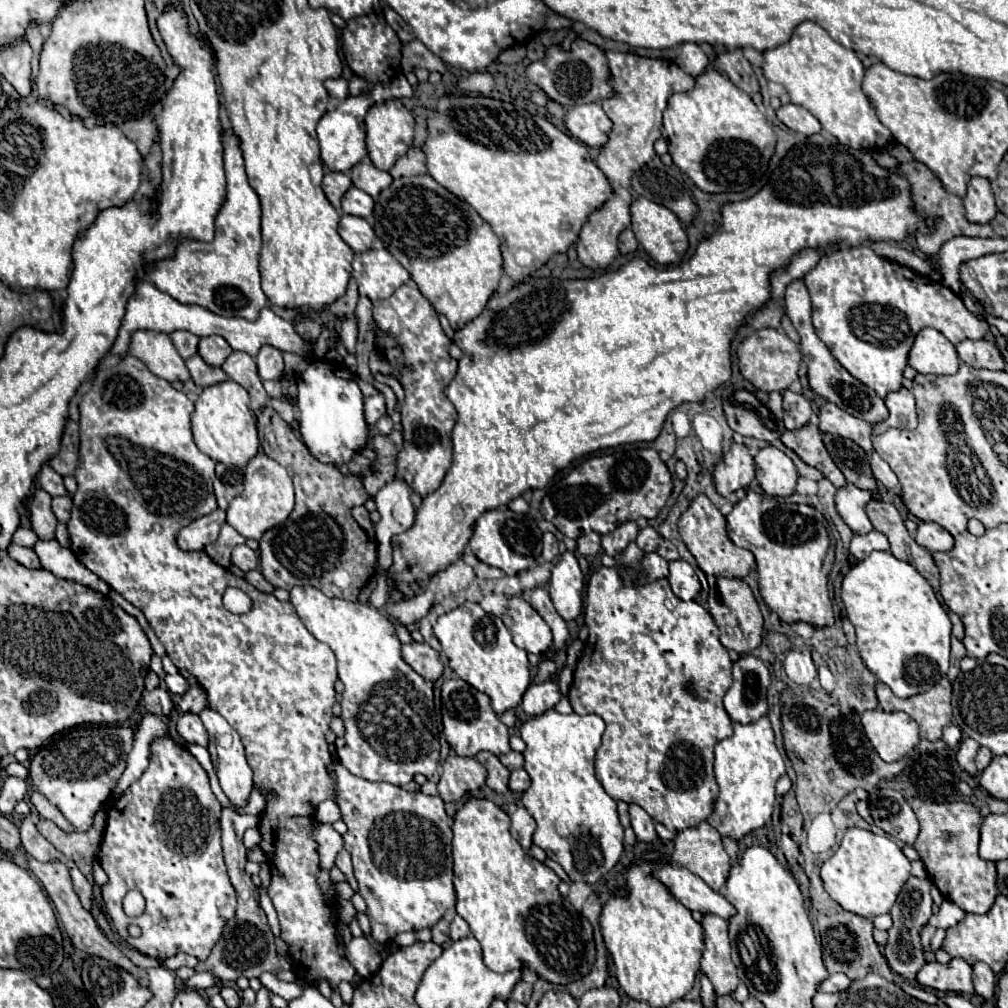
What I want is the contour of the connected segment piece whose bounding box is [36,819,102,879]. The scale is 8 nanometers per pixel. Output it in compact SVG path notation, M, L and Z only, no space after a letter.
M40 819L36 827L60 853L70 857L80 867L80 871L88 879L92 879L92 863L98 857L100 841L102 841L100 833L96 833L94 829L86 831L86 833L76 833L76 831L66 833L48 819Z

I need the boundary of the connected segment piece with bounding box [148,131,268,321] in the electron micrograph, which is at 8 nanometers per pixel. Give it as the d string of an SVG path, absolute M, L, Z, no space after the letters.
M226 131L224 169L228 179L228 193L226 203L216 217L214 241L182 241L176 249L174 259L164 259L158 261L156 267L148 267L148 277L160 291L168 293L180 303L200 305L222 317L242 317L248 321L256 321L256 315L260 315L260 309L268 301L260 287L260 201L256 191L252 191L246 181L238 139Z

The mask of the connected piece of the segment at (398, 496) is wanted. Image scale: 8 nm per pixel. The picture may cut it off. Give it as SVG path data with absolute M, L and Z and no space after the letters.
M390 481L374 495L378 513L382 515L382 519L374 525L378 575L384 575L392 567L392 553L396 549L392 537L408 531L414 523L414 509L410 503L410 495L412 491L404 481Z

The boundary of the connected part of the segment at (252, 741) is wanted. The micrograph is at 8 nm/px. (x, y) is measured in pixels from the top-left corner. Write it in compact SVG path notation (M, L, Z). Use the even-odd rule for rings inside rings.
M126 355L116 367L108 367L108 369L104 367L104 369L96 371L96 377L92 379L88 391L84 393L84 397L80 401L80 461L78 461L78 467L76 467L78 491L72 497L72 517L68 521L68 535L70 535L70 541L72 541L70 549L72 549L72 553L76 555L76 559L80 563L84 563L92 573L96 573L112 589L120 591L130 603L134 603L136 607L140 607L144 611L144 615L150 621L152 629L156 631L158 639L166 647L168 657L172 659L172 663L178 669L190 671L198 679L198 683L202 685L202 689L208 695L210 709L218 711L240 733L242 743L246 747L246 759L248 759L248 763L250 763L250 767L254 771L254 783L264 785L268 789L268 793L270 793L268 811L264 811L264 815L260 817L258 829L262 833L260 847L264 849L264 853L268 857L268 865L270 865L270 873L272 873L268 895L270 895L270 899L272 899L272 903L276 907L278 919L280 919L280 927L282 927L282 935L280 937L290 945L290 957L292 957L292 963L294 963L294 973L304 975L304 979L308 979L308 983L312 983L312 985L316 983L316 979L326 979L332 985L332 989L336 989L336 985L340 981L350 981L356 971L348 963L346 953L344 953L344 945L336 937L336 927L334 927L334 923L336 923L336 917L334 917L336 903L332 905L332 903L324 903L322 901L322 893L320 893L320 887L316 883L316 873L320 869L318 853L316 853L316 843L310 839L310 825L314 821L314 817L312 817L314 815L314 805L318 805L326 797L334 799L334 783L336 783L336 779L326 773L326 765L330 763L330 753L328 753L328 743L324 739L324 733L328 731L328 725L330 725L330 719L332 719L332 705L336 703L336 691L334 691L334 683L338 679L338 675L336 675L336 657L334 657L334 653L332 653L332 649L328 645L320 643L304 627L304 623L296 615L296 609L292 607L290 601L282 603L274 595L266 595L266 593L258 591L246 579L238 579L228 569L224 569L218 563L214 563L204 551L188 553L188 551L180 551L176 547L174 539L176 539L178 531L184 525L188 525L194 519L198 519L202 515L208 515L208 513L218 509L216 497L214 497L214 489L212 489L212 477L210 477L214 473L214 465L216 463L212 459L208 459L208 455L204 455L196 447L196 443L192 439L192 431L190 431L190 415L192 415L192 411L194 411L194 403L182 391L176 391L168 381L152 375L148 371L148 367L144 367L144 363L140 363L140 359L136 359L136 357ZM208 461L212 461L212 471L206 469ZM226 587L238 587L254 601L254 607L252 607L252 611L248 615L234 615L222 605L222 595L224 595Z

